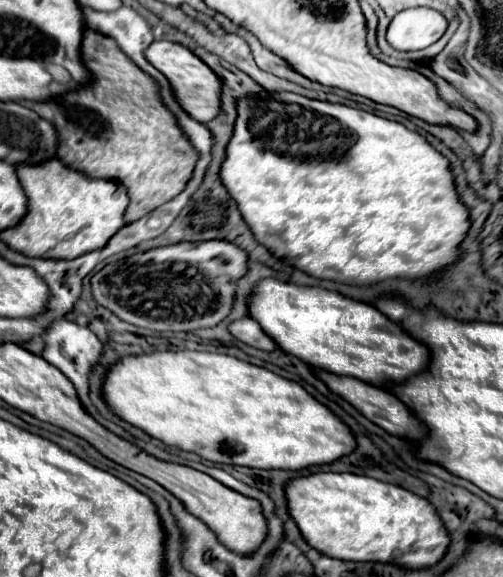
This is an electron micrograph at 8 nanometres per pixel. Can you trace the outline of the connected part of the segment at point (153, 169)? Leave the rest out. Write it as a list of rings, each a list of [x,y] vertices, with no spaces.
[[[85,30],[81,56],[85,66],[93,72],[93,84],[69,92],[65,96],[55,98],[53,102],[21,102],[23,106],[31,106],[41,118],[47,118],[51,124],[59,130],[59,160],[67,164],[67,168],[77,170],[81,174],[87,174],[89,178],[107,178],[107,180],[119,180],[127,192],[129,192],[129,208],[125,214],[125,222],[131,224],[161,204],[173,200],[177,194],[181,194],[187,186],[187,182],[193,176],[193,168],[199,160],[199,152],[191,146],[185,132],[179,128],[175,114],[163,104],[159,94],[159,84],[145,74],[139,66],[135,66],[115,44],[113,38],[95,34],[91,30]]]

